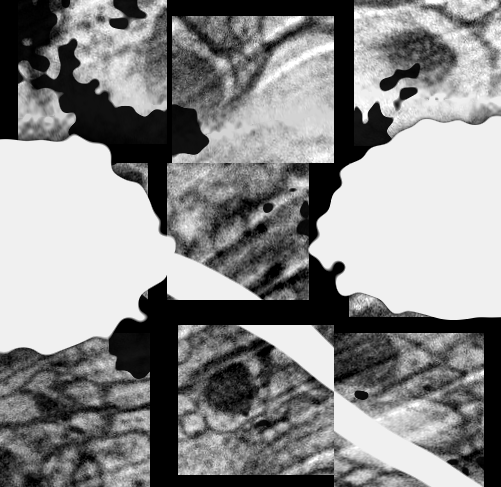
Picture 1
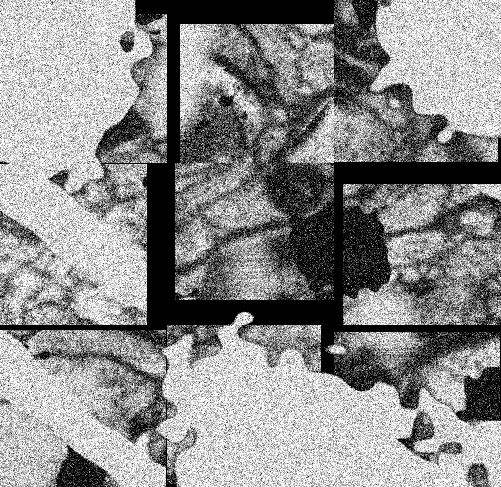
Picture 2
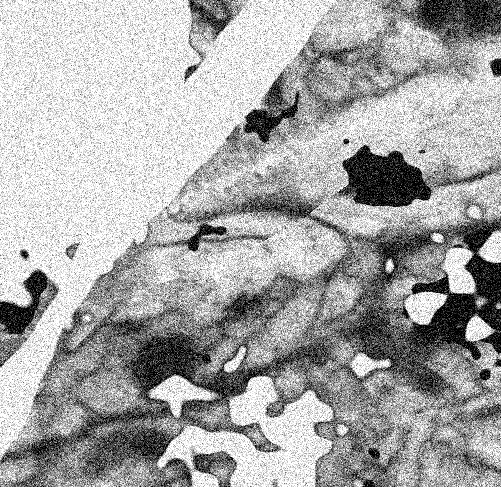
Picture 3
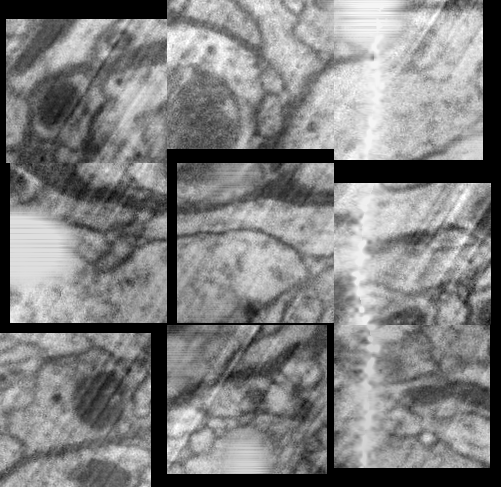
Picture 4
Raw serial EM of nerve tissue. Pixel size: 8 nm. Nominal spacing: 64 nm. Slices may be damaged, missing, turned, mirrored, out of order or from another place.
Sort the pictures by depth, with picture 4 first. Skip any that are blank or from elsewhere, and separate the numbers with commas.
4, 3, 2, 1

